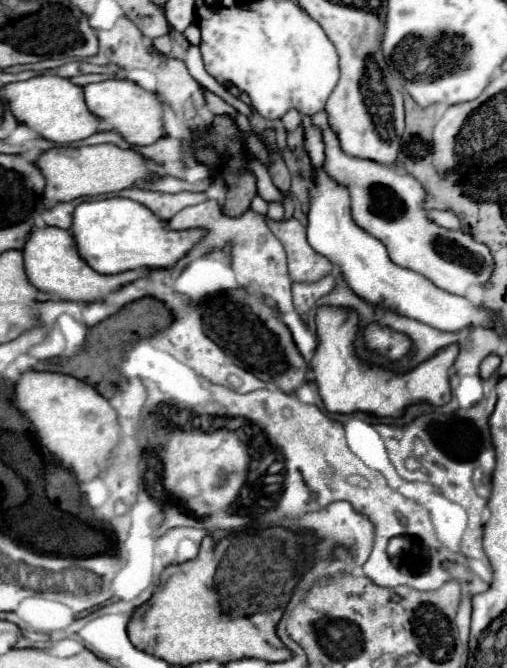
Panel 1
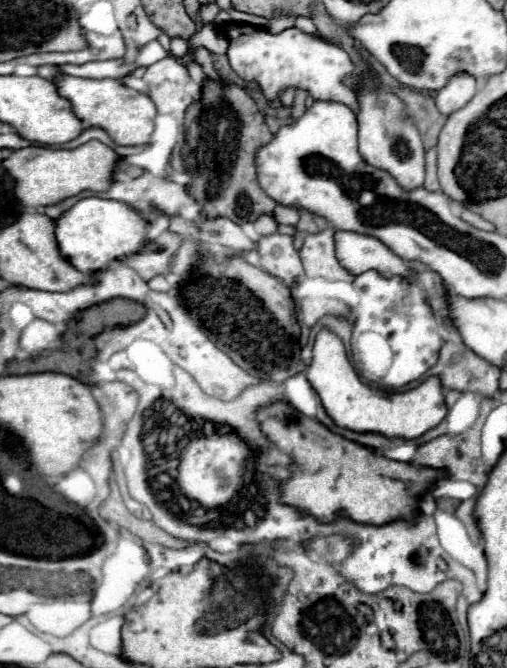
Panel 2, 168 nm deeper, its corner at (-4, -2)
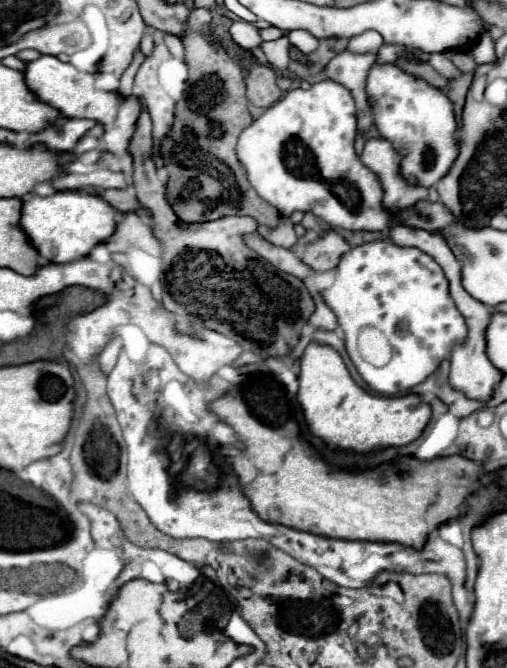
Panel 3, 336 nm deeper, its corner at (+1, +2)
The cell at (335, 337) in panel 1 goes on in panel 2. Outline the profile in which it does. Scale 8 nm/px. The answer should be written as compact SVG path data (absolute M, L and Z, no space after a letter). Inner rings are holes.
M320 329L314 343L314 359L306 371L308 381L320 395L320 401L326 409L326 413L332 417L332 421L338 427L346 427L358 433L364 431L376 431L386 437L404 437L404 439L416 439L428 429L436 427L448 413L442 393L440 377L428 377L422 381L422 385L410 389L392 393L376 389L368 383L364 383L356 369L352 367L342 339L332 333L330 329Z

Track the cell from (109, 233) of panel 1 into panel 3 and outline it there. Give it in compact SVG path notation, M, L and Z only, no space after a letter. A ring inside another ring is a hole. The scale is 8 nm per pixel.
M57 191L47 197L29 195L21 205L19 227L43 261L69 263L85 257L97 243L109 239L117 225L117 211L99 195Z

